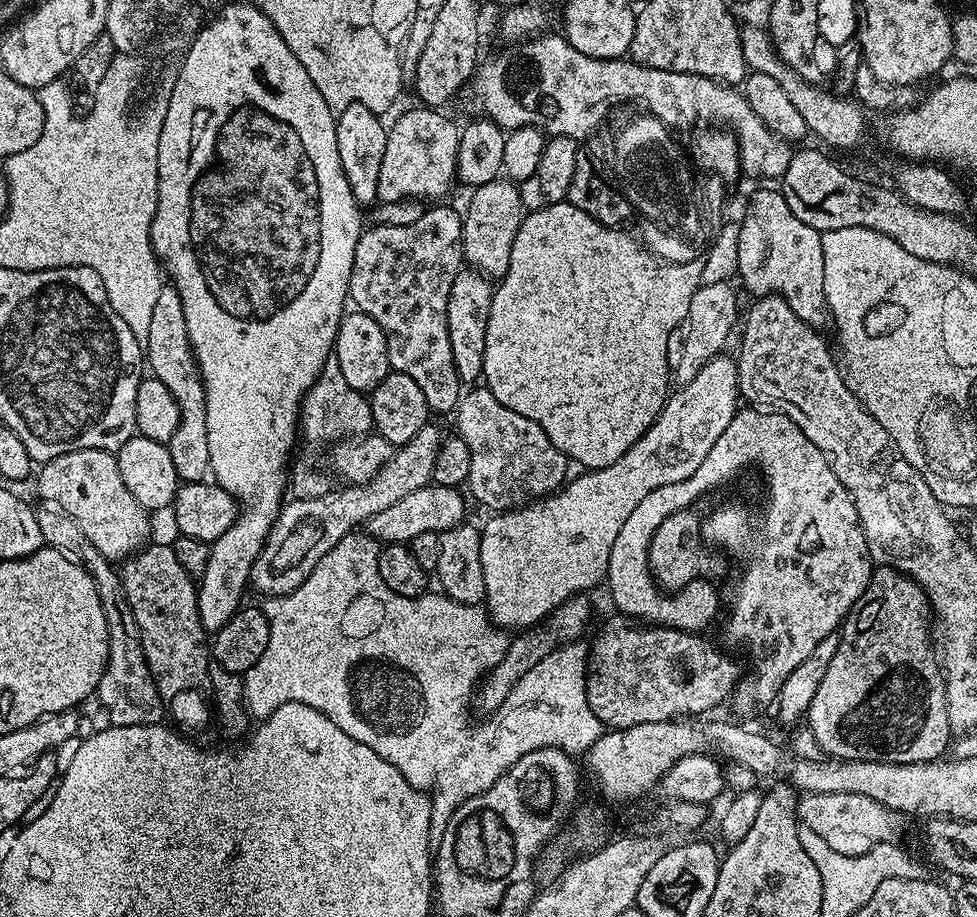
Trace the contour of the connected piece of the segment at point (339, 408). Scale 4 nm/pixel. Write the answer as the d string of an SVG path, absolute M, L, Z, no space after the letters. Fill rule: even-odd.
M335 358L324 363L320 376L304 394L304 403L300 406L299 419L302 432L316 444L328 444L343 441L345 438L359 438L373 431L372 405L361 392L356 392L342 378L342 370Z

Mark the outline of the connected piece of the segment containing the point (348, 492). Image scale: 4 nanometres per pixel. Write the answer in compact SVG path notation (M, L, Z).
M432 422L424 424L422 430L418 430L418 434L414 434L414 438L410 438L410 442L399 445L393 451L392 457L384 463L382 470L378 470L378 474L374 474L374 478L370 478L365 484L348 484L343 486L344 488L338 489L337 492L336 489L330 490L324 496L315 496L309 500L292 498L289 504L287 501L281 507L279 516L268 532L268 543L264 545L260 557L256 559L250 570L248 575L250 588L256 592L261 592L261 597L264 598L288 595L306 580L314 570L314 566L318 566L318 562L324 555L330 550L334 550L334 546L338 546L338 542L343 536L359 529L356 527L359 524L361 527L374 514L379 514L382 510L387 510L389 506L394 506L394 502L406 498L406 494L414 494L414 490L429 487L432 484L434 458L438 454L442 439L442 433L435 428L434 424Z

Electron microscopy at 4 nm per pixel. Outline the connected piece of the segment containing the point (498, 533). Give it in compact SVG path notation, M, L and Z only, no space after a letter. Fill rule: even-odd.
M726 355L715 356L713 360L706 362L706 366L702 366L702 370L698 370L698 374L694 374L694 378L689 384L677 387L665 400L664 408L650 426L650 430L646 430L646 434L642 434L642 438L638 438L638 442L634 442L634 446L630 450L626 450L626 454L622 458L618 458L618 462L605 468L581 471L577 480L568 480L559 490L535 502L529 502L519 508L499 514L489 515L489 520L482 524L480 553L482 554L482 574L484 575L484 600L486 605L488 604L486 612L491 623L504 630L527 630L541 623L544 617L550 615L564 600L577 594L587 593L589 591L587 588L592 588L599 580L601 583L605 579L610 550L614 550L614 538L618 538L618 530L622 530L622 522L626 522L626 518L630 518L634 506L638 506L638 502L642 502L642 498L646 498L646 494L650 494L650 490L658 490L658 486L670 486L670 482L682 482L682 478L690 478L690 474L694 474L694 470L698 470L698 466L702 466L702 461L706 458L706 454L710 454L714 442L718 442L722 430L726 430L726 426L730 426L730 422L735 418L738 411L736 400L741 399L740 383L736 373L736 360Z

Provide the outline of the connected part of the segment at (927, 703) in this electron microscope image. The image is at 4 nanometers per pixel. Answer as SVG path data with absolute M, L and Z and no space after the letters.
M880 566L873 571L868 579L868 588L856 600L851 612L844 617L842 627L839 629L838 650L834 658L830 658L830 666L822 678L822 686L818 686L818 694L814 694L814 700L808 707L806 717L807 731L811 732L816 740L816 747L821 753L830 755L837 761L847 760L877 760L886 764L910 764L926 763L929 760L938 760L949 751L950 733L948 730L948 715L946 714L946 694L944 693L944 677L940 674L936 676L924 676L924 659L928 656L928 628L930 632L930 605L928 598L924 594L923 588L915 580L909 578L905 573L896 571L891 566Z

